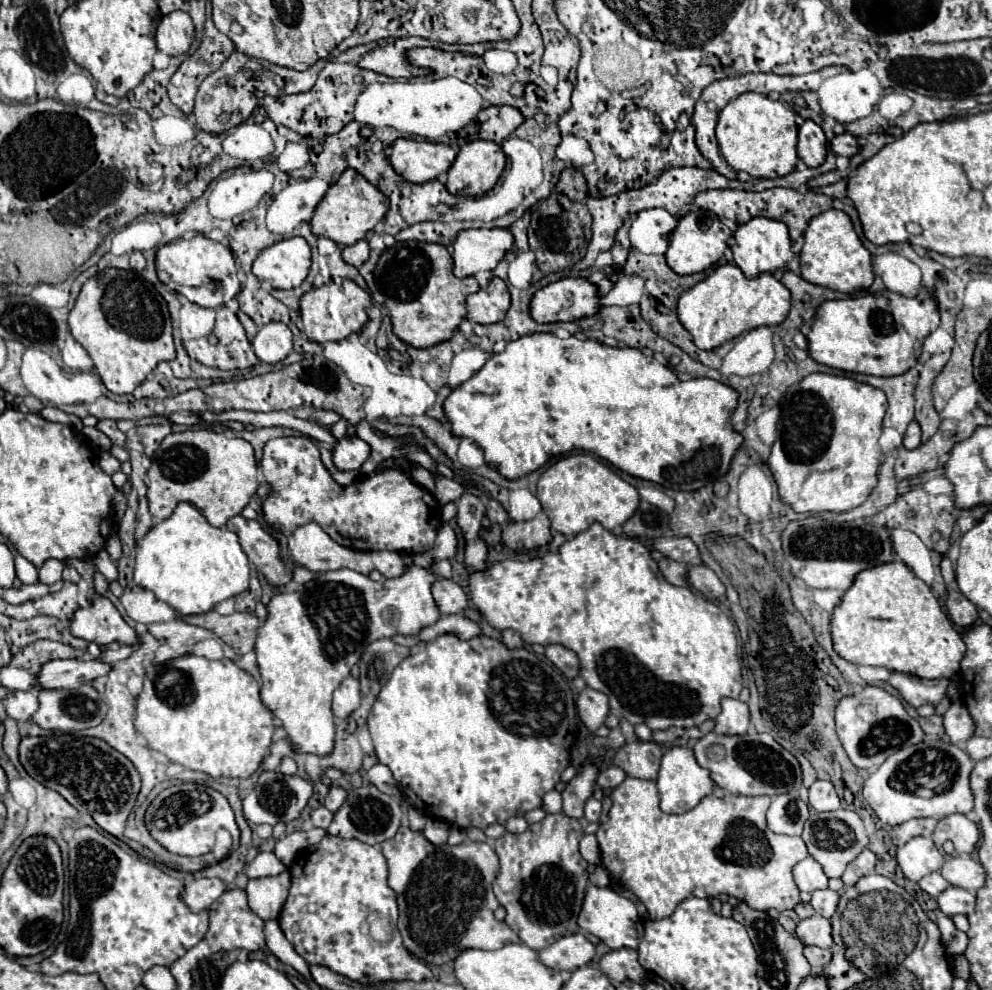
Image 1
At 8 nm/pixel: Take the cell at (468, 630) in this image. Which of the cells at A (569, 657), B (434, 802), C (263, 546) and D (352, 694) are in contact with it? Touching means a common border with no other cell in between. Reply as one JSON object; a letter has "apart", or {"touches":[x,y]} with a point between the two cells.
{"A":"apart","B":{"touches":[455,636]},"C":"apart","D":"apart"}

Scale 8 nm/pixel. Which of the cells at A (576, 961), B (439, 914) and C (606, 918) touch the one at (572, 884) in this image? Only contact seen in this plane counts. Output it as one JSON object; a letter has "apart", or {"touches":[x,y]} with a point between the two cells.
{"A":{"touches":[557,939]},"B":{"touches":[495,875]},"C":{"touches":[580,908]}}

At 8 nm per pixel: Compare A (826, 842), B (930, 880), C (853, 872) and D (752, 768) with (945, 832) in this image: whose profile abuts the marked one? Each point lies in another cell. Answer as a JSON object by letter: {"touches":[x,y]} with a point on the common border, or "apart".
{"A":"apart","B":"apart","C":"apart","D":"apart"}

